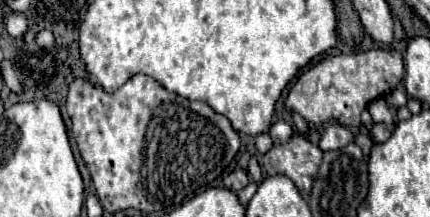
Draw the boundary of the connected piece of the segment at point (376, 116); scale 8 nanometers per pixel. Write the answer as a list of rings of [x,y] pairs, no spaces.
[[[384,97],[376,99],[376,101],[368,107],[368,111],[370,111],[370,115],[372,115],[372,119],[374,119],[376,123],[384,123],[390,131],[394,129],[394,117],[392,117],[392,113],[390,113]]]

